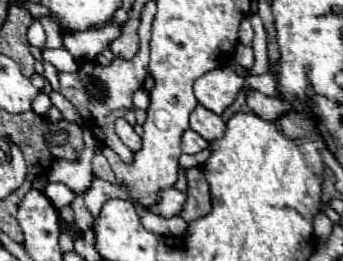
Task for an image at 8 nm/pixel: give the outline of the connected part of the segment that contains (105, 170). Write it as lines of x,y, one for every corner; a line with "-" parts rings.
102,153
94,155
92,165
94,165
94,175
96,177
100,177
100,179
104,179
108,183
116,183
116,177
114,177
114,173
112,173
112,169
110,169
110,165
108,165
108,161
106,161
106,157

